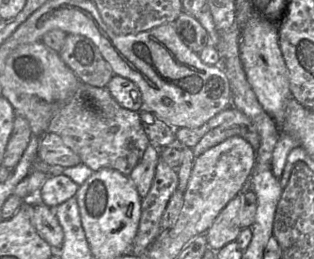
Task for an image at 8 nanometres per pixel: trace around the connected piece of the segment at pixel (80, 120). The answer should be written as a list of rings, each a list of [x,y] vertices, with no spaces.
[[[81,84],[68,101],[56,108],[49,123],[48,132],[59,135],[64,143],[80,157],[81,163],[94,172],[103,168],[110,168],[126,176],[130,175],[151,144],[143,129],[138,112],[121,107],[107,88],[97,88],[87,84]]]

